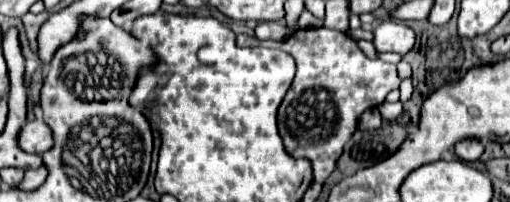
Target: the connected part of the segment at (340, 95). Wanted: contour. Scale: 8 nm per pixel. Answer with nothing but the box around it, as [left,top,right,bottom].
[237,27,401,185]

